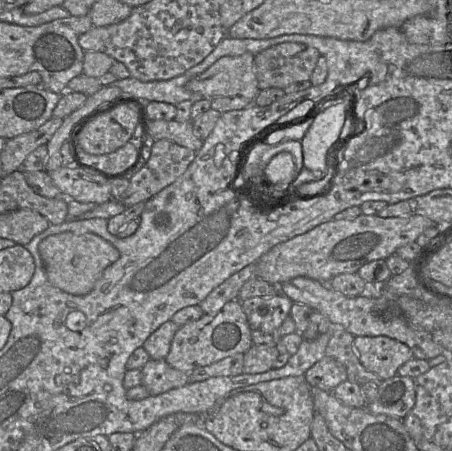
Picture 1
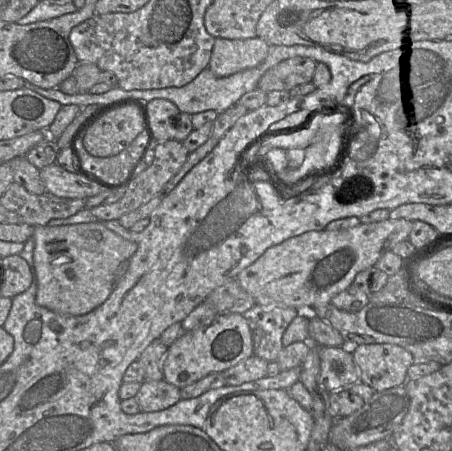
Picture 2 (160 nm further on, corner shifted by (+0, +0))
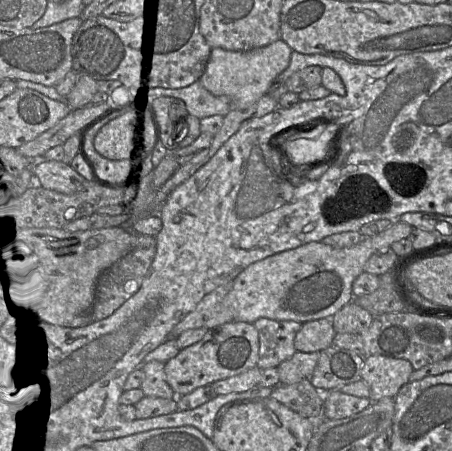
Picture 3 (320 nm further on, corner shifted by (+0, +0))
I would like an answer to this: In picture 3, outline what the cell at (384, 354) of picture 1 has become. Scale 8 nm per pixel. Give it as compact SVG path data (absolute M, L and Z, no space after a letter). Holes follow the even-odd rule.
M372 354L364 358L361 379L370 389L370 401L376 402L382 398L394 398L400 388L409 382L409 377L413 371L414 368L408 360Z

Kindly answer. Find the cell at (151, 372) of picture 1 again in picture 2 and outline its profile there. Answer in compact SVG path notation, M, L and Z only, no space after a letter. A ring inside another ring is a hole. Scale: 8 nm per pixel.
M144 380L135 396L141 412L157 412L176 404L181 391L165 380Z

